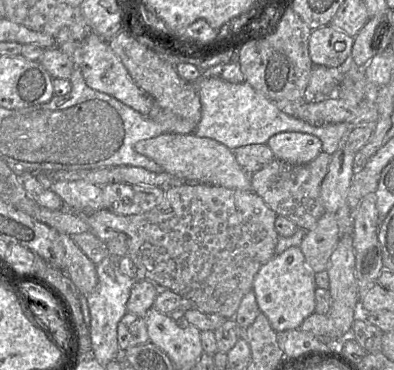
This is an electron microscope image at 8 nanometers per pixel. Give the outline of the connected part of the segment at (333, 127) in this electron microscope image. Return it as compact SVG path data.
M202 78L195 85L201 104L201 120L193 132L198 137L214 139L230 150L249 144L266 144L274 134L284 131L297 131L317 136L322 142L322 152L333 155L339 148L344 135L353 126L342 122L313 125L281 111L273 101L255 90L247 82L233 84L220 78Z

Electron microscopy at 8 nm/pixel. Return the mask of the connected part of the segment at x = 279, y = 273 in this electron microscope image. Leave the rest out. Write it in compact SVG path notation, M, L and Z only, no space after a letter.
M292 246L266 262L256 274L252 290L255 294L260 312L267 317L276 333L299 329L303 321L315 313L316 285L314 282L314 273L306 265L305 257L300 246Z

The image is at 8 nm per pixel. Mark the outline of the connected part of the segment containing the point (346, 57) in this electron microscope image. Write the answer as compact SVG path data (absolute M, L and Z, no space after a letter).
M323 26L311 32L309 57L314 66L340 67L349 63L354 37L332 27Z

